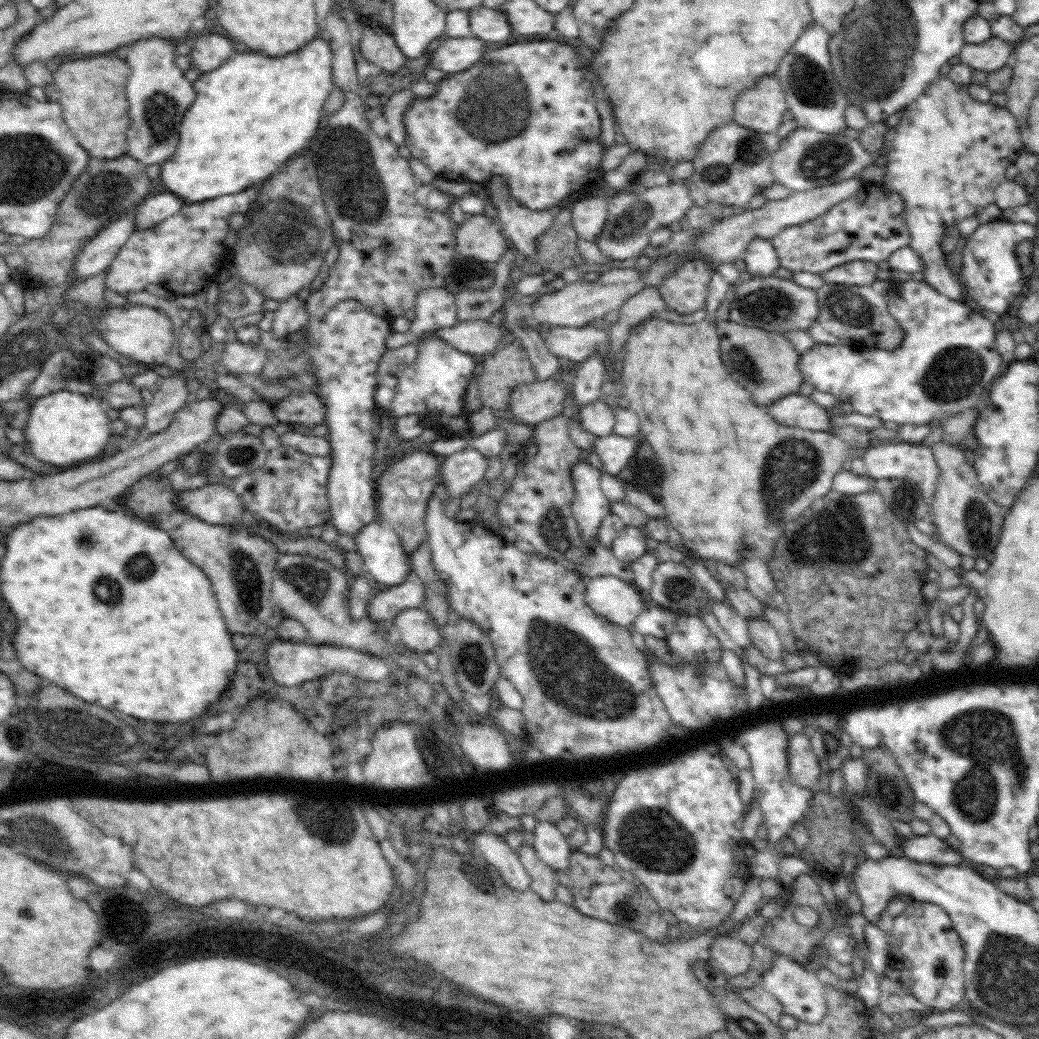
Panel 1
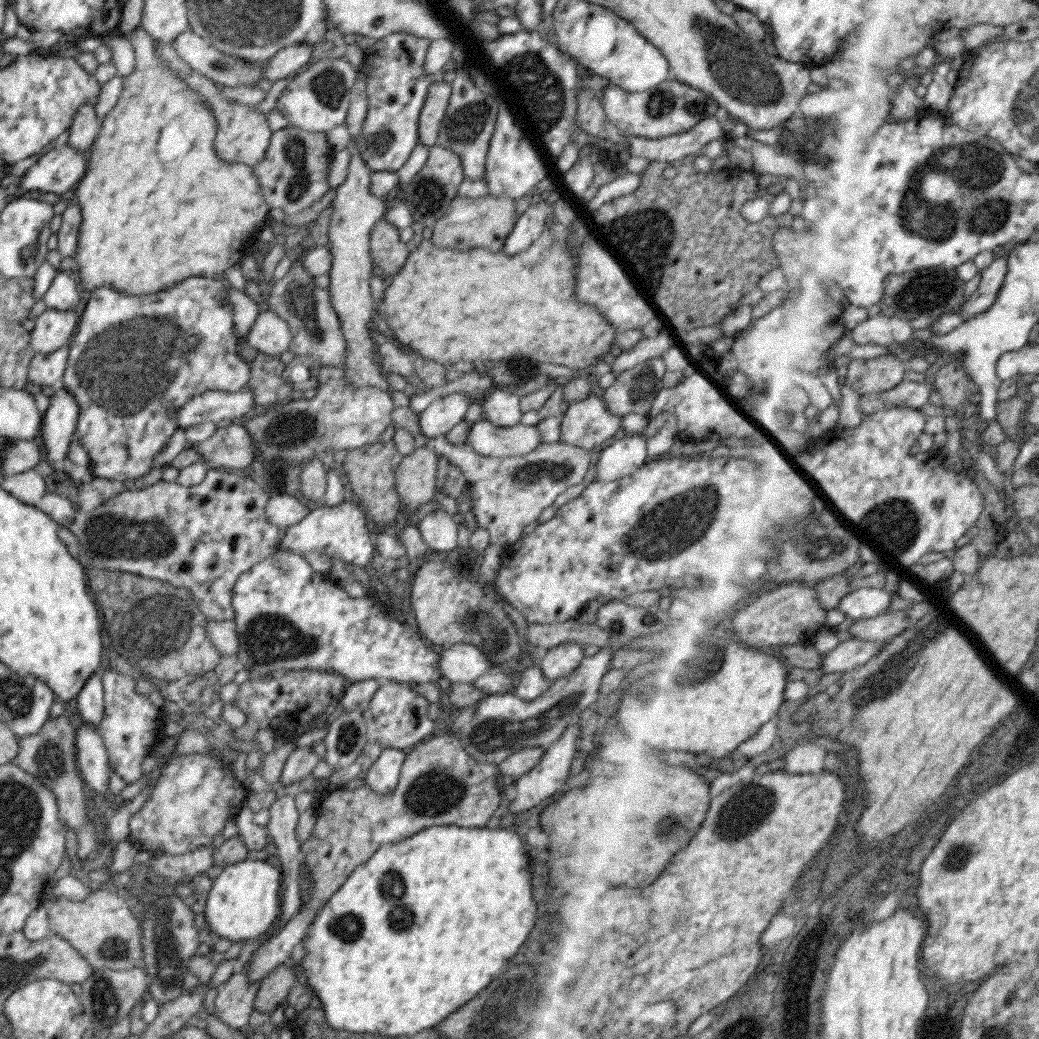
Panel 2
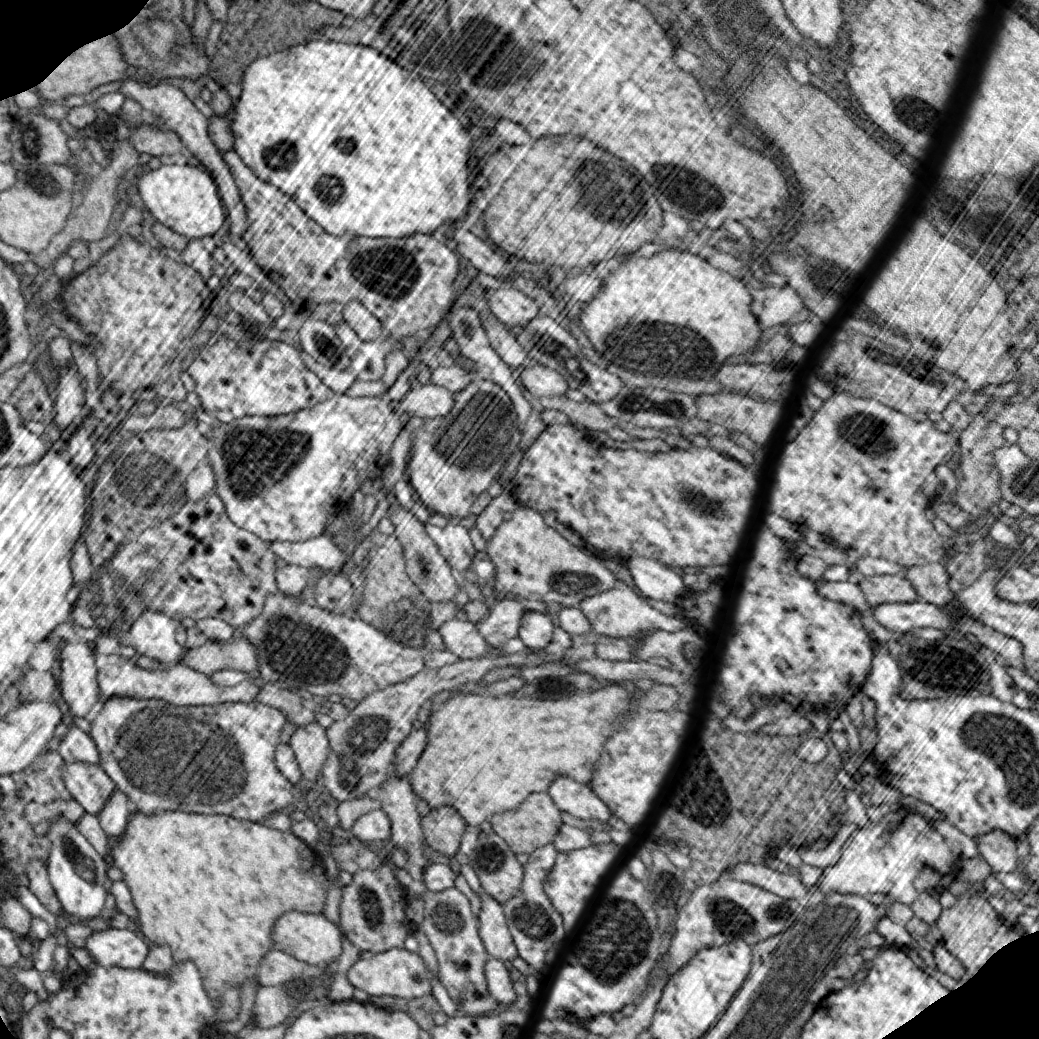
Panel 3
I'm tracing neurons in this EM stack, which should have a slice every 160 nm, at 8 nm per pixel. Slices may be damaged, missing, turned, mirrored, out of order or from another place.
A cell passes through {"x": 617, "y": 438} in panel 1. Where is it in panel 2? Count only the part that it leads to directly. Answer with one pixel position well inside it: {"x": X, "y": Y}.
{"x": 503, "y": 409}

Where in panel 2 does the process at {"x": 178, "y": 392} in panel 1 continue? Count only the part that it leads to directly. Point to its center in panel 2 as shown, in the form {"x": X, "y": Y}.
{"x": 284, "y": 813}

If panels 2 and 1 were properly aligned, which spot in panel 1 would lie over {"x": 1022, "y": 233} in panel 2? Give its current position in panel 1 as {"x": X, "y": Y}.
{"x": 983, "y": 859}

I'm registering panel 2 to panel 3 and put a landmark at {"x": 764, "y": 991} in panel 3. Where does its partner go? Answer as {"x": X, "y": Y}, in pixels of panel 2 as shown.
{"x": 679, "y": 22}

